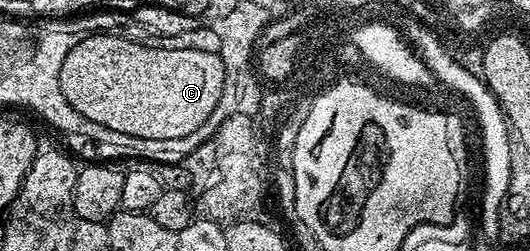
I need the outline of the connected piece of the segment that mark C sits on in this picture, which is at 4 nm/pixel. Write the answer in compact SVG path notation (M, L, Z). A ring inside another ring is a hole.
M88 35L62 64L60 81L66 102L90 122L138 138L186 138L210 118L222 98L224 66L219 53L203 50L158 50L116 35Z

